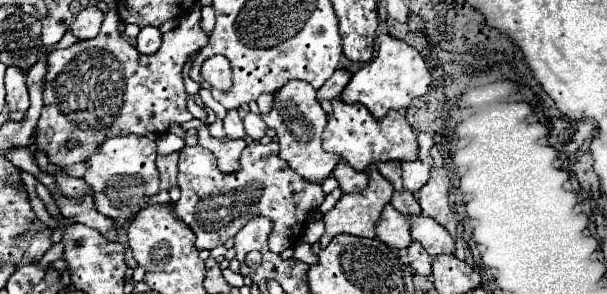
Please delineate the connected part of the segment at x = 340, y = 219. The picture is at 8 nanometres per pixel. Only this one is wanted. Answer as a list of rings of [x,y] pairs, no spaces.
[[[369,167],[367,171],[369,175],[369,185],[359,191],[359,193],[349,193],[349,195],[341,195],[341,199],[335,203],[335,207],[331,211],[327,211],[323,215],[323,221],[325,221],[325,233],[321,237],[321,247],[325,247],[333,235],[339,235],[339,233],[347,233],[347,235],[359,235],[359,237],[375,237],[373,233],[373,227],[375,227],[375,221],[379,219],[381,215],[381,209],[389,203],[389,197],[393,193],[393,185],[377,171],[377,167]]]

